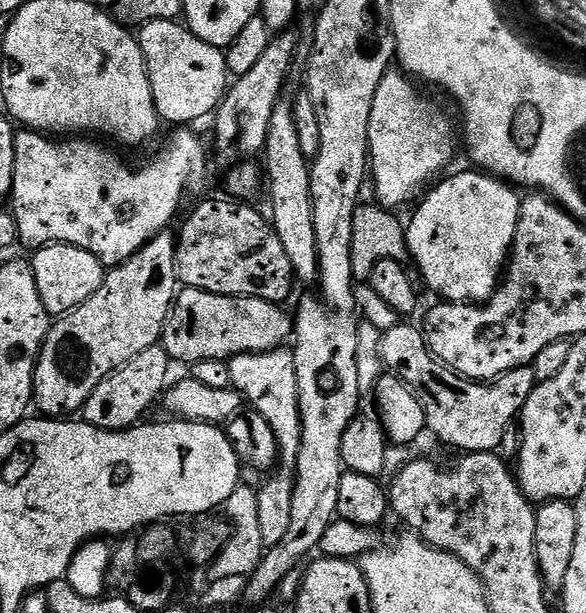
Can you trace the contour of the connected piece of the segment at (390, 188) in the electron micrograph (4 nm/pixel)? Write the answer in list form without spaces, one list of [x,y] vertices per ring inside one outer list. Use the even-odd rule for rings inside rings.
[[[395,69],[388,71],[381,85],[377,85],[375,111],[369,113],[375,195],[388,209],[399,209],[406,199],[413,198],[415,190],[422,183],[430,184],[431,175],[438,176],[439,167],[455,155],[455,127],[447,120],[446,113],[439,111],[429,96],[423,95],[424,88],[417,85],[414,78],[399,79],[398,74]]]

